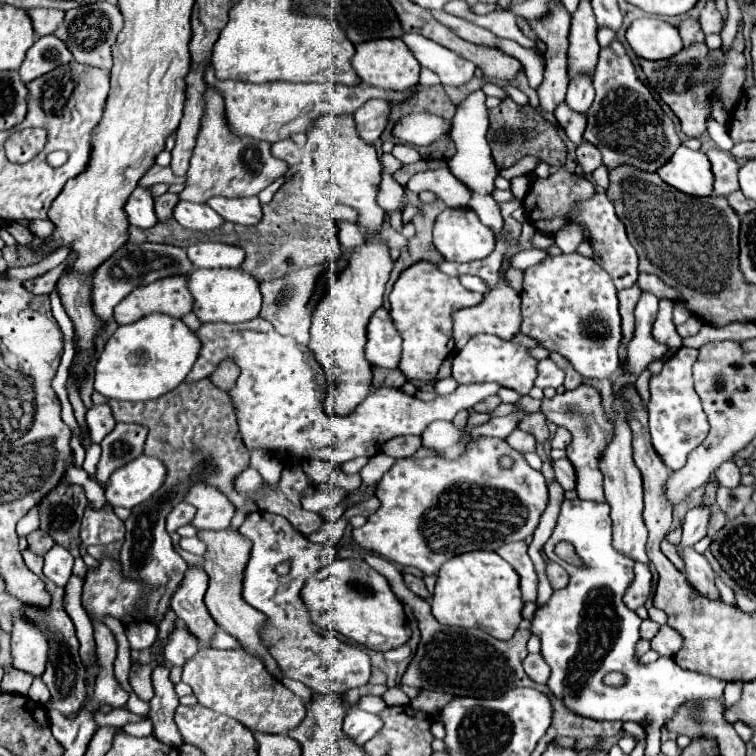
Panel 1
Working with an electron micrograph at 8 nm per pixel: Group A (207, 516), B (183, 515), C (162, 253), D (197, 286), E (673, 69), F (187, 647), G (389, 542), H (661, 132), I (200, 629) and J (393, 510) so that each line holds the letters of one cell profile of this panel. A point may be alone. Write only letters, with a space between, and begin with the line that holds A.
A
B
C
D
E
F
G J
H
I

